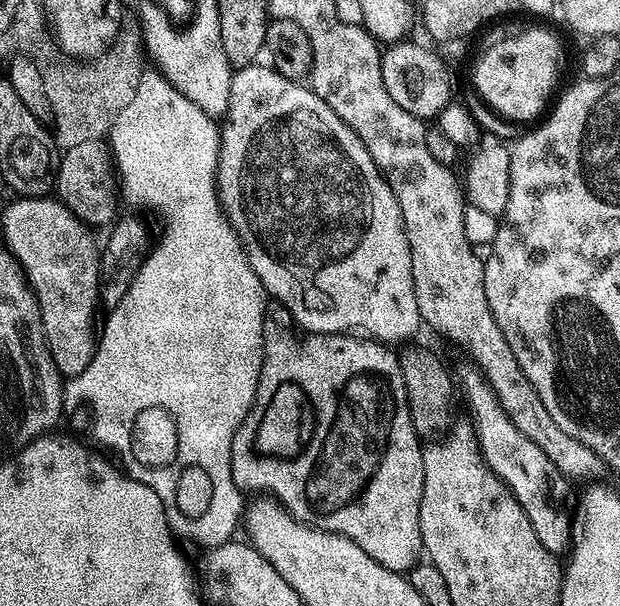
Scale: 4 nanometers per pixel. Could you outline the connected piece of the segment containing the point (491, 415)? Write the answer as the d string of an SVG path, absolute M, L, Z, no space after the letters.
M468 363L457 369L457 381L461 393L467 396L467 405L471 408L470 424L479 440L479 449L487 461L487 465L509 487L511 494L521 503L525 515L529 515L529 523L533 523L533 531L537 531L537 539L541 539L541 547L556 555L568 552L571 543L571 519L557 506L551 505L551 485L564 484L563 472L556 467L553 459L523 435L513 423L501 405L493 387L487 382L483 370Z

